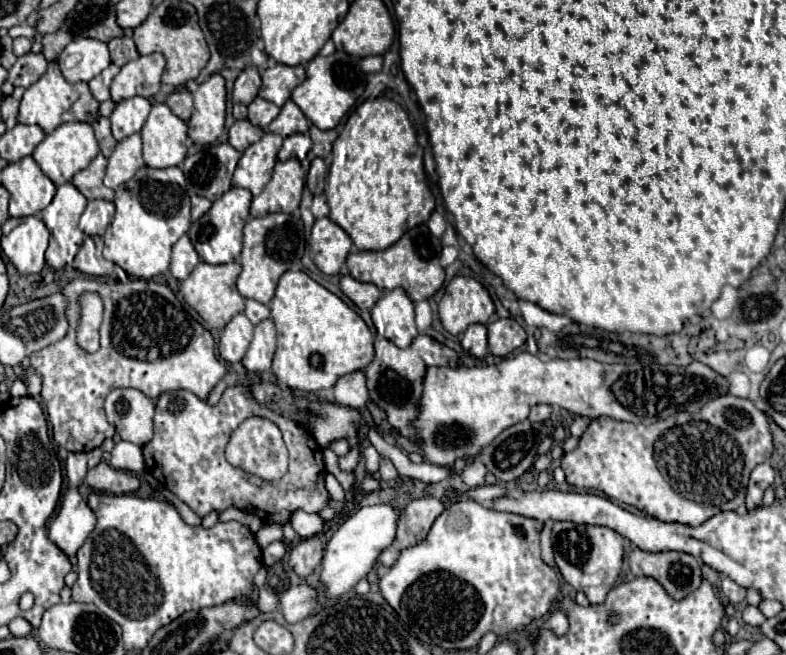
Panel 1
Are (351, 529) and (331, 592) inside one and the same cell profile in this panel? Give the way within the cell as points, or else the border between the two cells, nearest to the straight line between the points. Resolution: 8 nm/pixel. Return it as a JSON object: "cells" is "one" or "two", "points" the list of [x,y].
{"cells":"one","points":[[350,571]]}

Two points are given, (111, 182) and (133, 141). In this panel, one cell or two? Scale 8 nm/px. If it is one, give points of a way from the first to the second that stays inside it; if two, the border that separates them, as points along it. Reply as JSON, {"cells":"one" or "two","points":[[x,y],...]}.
{"cells":"one","points":[[127,174],[127,158]]}

